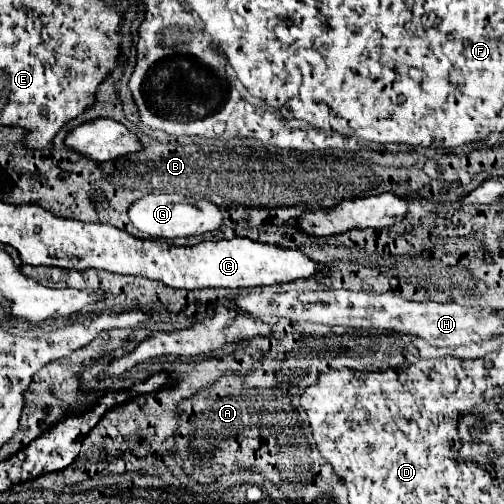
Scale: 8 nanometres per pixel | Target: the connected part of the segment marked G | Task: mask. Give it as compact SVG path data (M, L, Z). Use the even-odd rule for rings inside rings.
M150 194L144 196L142 200L136 200L128 216L132 224L146 236L150 238L160 238L160 240L170 240L178 236L192 236L192 234L204 234L210 230L218 230L224 224L222 210L208 202L208 200L196 200L188 198L184 194Z

